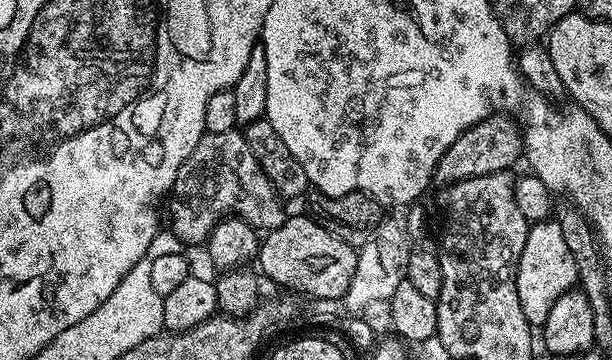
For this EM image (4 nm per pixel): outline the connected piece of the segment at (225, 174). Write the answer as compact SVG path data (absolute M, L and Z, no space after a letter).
M237 129L203 136L191 157L183 161L168 203L169 215L173 218L171 230L182 245L204 244L213 226L226 217L247 221L258 233L279 229L287 218L281 194L271 185L267 173L263 173L259 161L255 161L255 153L251 153L244 134Z

